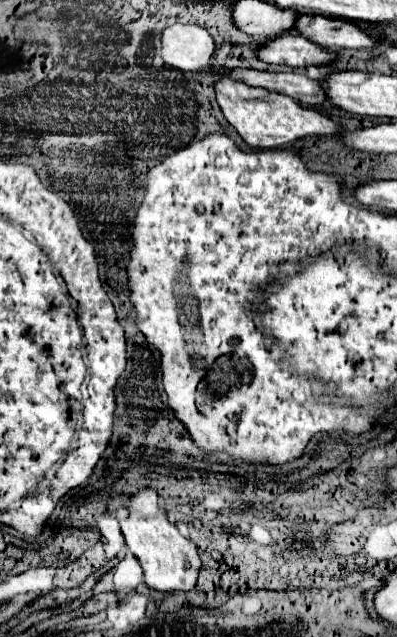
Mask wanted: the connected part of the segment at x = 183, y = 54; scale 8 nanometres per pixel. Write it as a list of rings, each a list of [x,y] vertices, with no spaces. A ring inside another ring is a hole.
[[[175,23],[161,33],[163,61],[181,71],[209,71],[215,43],[199,25]]]

